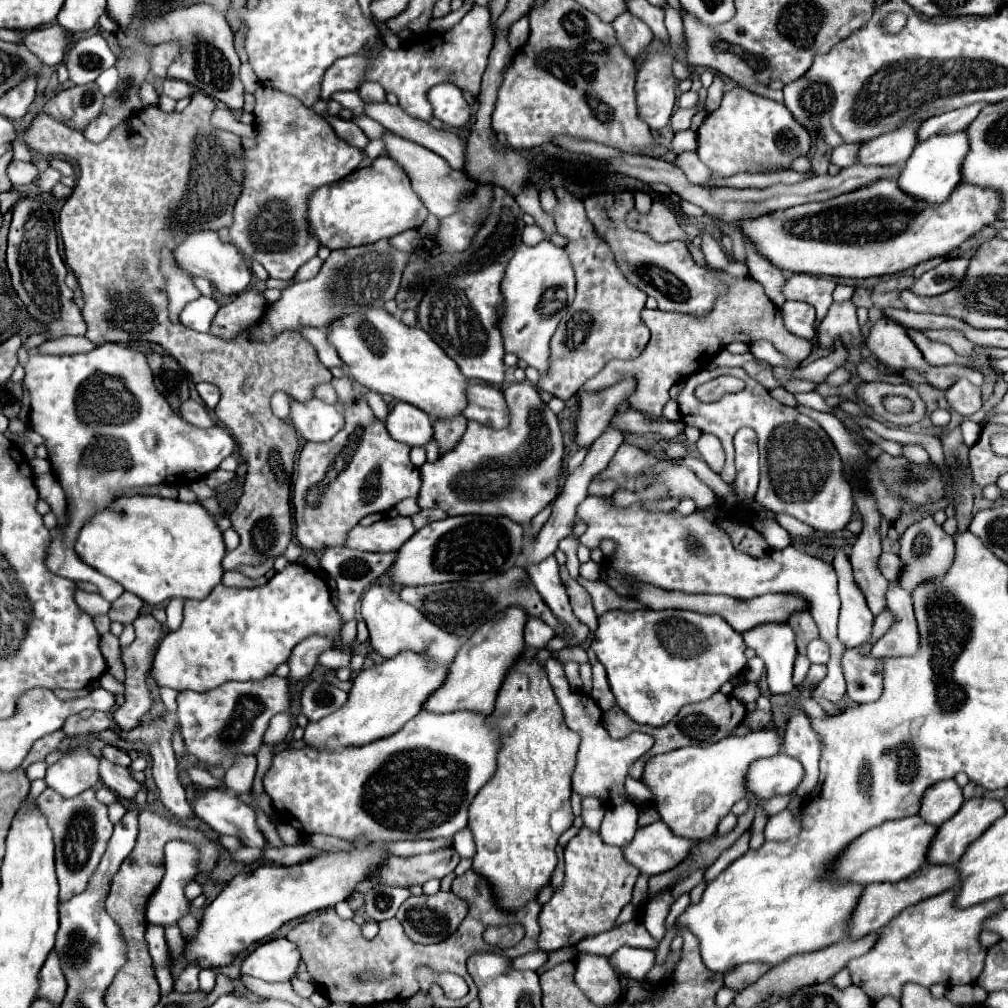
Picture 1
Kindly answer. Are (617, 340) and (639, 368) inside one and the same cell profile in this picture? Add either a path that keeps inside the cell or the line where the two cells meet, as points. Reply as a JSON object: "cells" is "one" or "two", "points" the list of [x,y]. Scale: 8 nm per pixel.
{"cells":"two","points":[[595,376],[610,361],[615,360],[623,363],[637,359],[648,346],[651,331],[642,321],[641,312],[643,310]]}

